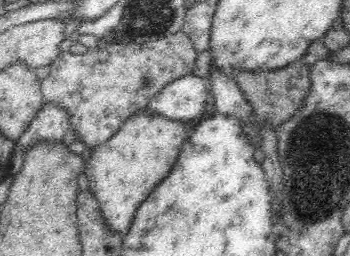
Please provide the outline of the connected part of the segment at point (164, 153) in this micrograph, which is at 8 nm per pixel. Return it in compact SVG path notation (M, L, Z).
M145 107L122 121L112 138L93 148L83 173L112 230L124 236L128 234L137 208L176 164L189 127L189 123L170 120Z

